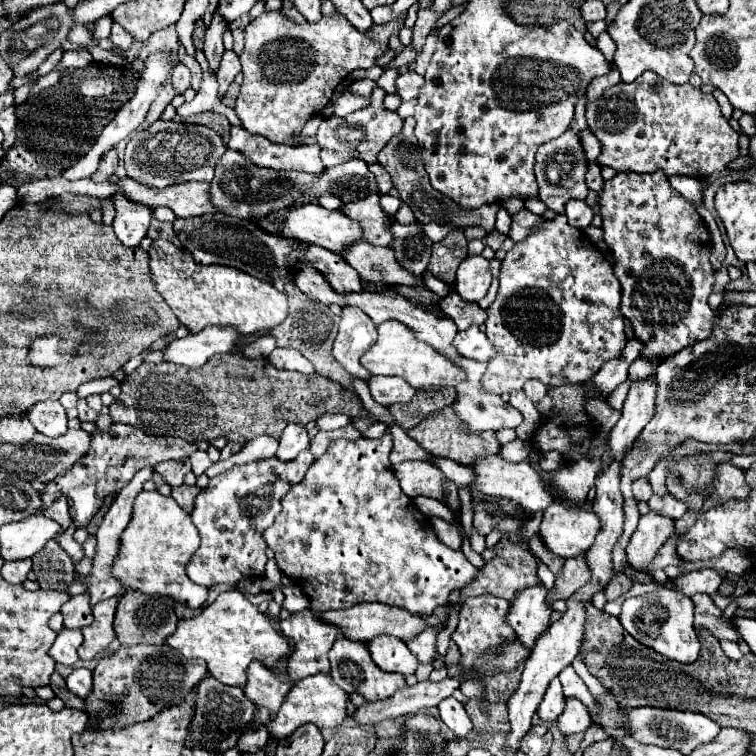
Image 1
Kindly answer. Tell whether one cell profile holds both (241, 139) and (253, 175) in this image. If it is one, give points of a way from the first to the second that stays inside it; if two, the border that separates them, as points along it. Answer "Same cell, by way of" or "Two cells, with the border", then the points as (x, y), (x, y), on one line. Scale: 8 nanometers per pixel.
Two cells, with the border (227, 148), (237, 150), (246, 158), (252, 159), (254, 164), (276, 170), (297, 170), (320, 175), (324, 172), (325, 167)

